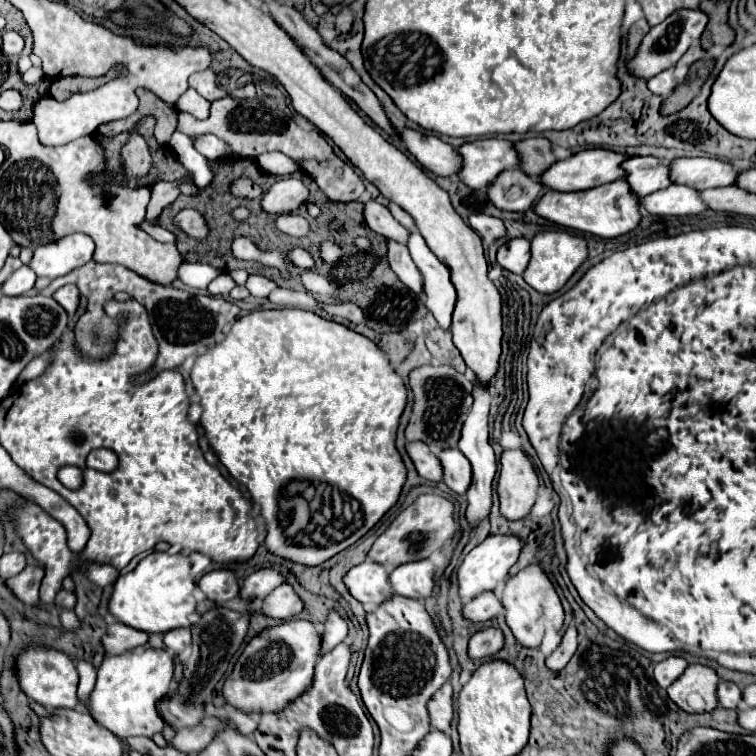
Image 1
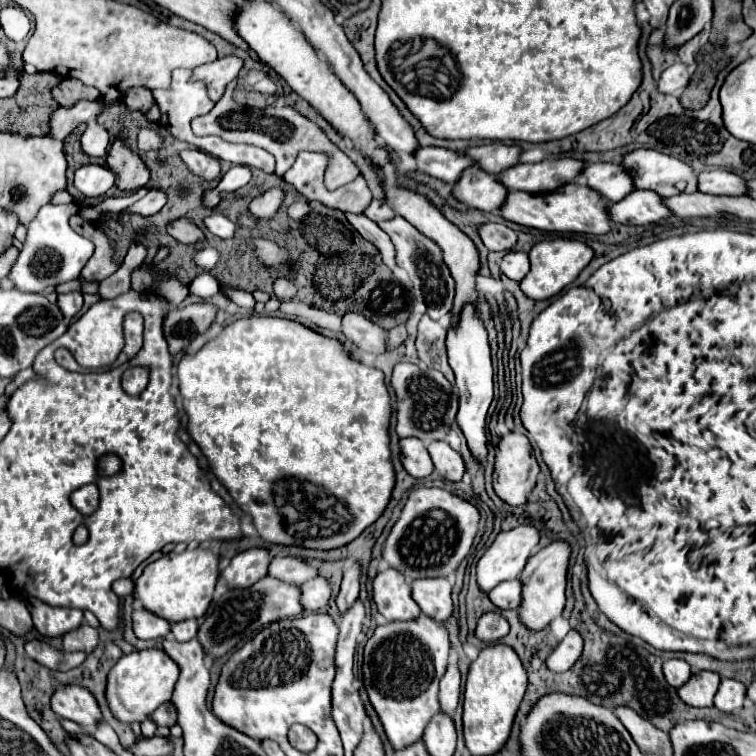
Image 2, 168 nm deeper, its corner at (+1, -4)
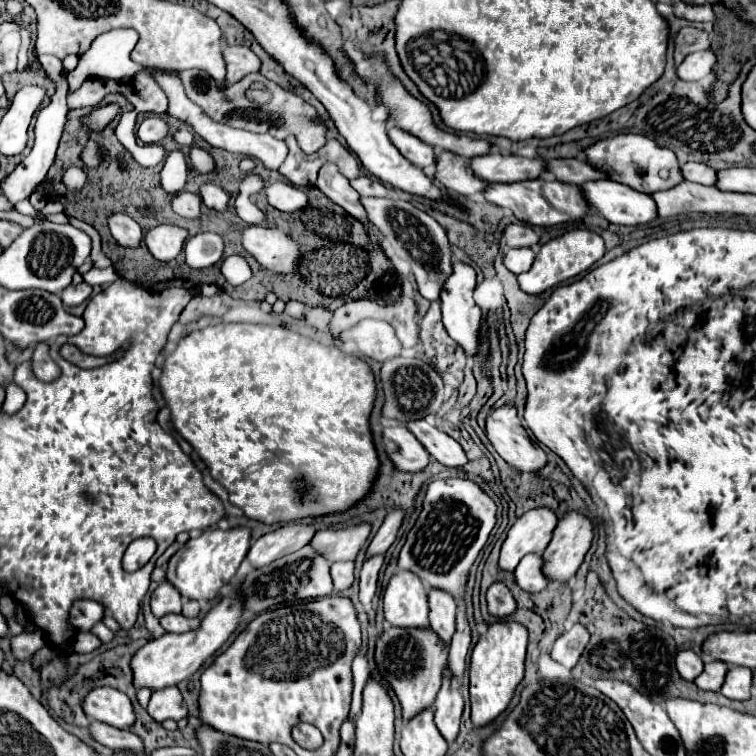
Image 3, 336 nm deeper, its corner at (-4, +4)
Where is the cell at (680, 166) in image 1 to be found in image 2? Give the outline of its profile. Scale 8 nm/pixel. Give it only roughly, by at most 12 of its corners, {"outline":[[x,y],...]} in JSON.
{"outline":[[656,150],[622,164],[636,188],[664,198],[698,190],[690,164]]}

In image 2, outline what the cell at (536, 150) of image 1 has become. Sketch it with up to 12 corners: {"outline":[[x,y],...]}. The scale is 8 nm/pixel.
{"outline":[[486,144],[464,150],[498,176],[520,164],[518,144]]}

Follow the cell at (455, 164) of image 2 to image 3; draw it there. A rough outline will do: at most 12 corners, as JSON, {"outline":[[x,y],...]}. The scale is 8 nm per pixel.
{"outline":[[389,126],[389,140],[419,168],[435,164],[435,152],[419,138]]}

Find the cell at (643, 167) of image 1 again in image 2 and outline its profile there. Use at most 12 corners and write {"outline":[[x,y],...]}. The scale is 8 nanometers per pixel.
{"outline":[[588,164],[582,178],[610,202],[636,190],[622,164]]}

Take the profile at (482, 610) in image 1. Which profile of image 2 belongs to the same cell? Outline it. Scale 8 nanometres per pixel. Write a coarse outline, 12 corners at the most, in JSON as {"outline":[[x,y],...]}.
{"outline":[[518,580],[502,582],[488,592],[500,610],[520,604]]}

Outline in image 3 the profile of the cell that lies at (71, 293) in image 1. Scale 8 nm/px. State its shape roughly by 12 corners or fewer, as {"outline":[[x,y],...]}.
{"outline":[[87,282],[61,292],[65,306],[77,306],[91,296]]}

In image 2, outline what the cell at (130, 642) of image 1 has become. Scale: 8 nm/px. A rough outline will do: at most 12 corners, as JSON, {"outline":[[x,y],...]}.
{"outline":[[134,606],[132,630],[136,638],[164,638],[166,620]]}

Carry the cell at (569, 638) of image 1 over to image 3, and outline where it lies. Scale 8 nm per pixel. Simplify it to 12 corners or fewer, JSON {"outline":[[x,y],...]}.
{"outline":[[573,624],[553,644],[551,658],[571,670],[589,642],[587,628]]}

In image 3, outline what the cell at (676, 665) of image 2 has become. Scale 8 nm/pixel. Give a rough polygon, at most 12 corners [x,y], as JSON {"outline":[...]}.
{"outline":[[691,650],[675,658],[677,672],[685,680],[695,680],[703,672],[703,660]]}

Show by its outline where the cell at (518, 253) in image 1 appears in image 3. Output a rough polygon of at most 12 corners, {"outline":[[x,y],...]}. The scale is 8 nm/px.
{"outline":[[511,248],[503,264],[513,274],[527,272],[533,248]]}

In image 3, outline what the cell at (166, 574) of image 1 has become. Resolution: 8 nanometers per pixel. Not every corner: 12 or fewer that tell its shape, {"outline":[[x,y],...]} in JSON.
{"outline":[[251,528],[205,530],[169,560],[189,600],[213,600],[251,546]]}

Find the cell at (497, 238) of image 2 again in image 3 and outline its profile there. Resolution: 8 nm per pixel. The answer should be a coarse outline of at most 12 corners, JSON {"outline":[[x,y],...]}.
{"outline":[[509,224],[505,240],[509,248],[537,246],[539,234],[527,224]]}

